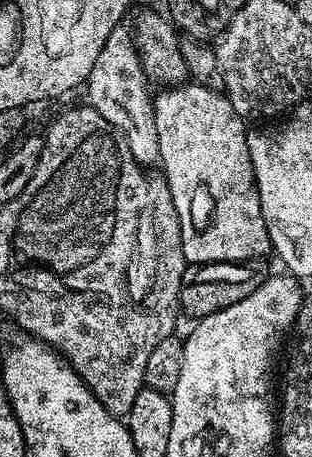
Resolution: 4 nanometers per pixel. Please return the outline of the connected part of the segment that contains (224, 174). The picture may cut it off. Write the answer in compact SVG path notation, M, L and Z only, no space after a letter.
M193 81L153 96L158 163L172 193L187 264L246 263L271 250L248 157L247 124L221 90Z

